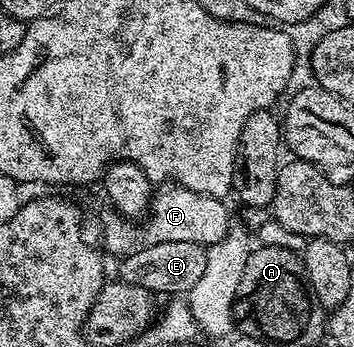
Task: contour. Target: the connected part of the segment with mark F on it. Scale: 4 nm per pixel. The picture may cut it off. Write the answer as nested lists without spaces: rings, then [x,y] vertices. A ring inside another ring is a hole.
[[[177,186],[159,187],[153,193],[148,215],[141,222],[128,220],[117,214],[103,218],[101,247],[107,253],[110,251],[115,258],[121,258],[136,254],[148,246],[156,246],[156,242],[196,242],[205,245],[218,243],[225,238],[232,223],[230,212],[224,205],[222,200],[200,194],[196,190]]]

